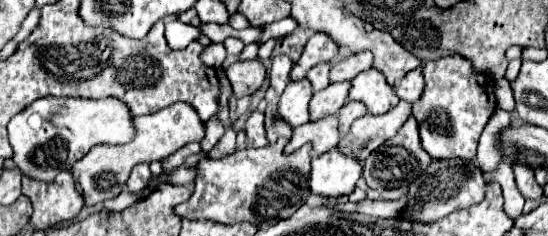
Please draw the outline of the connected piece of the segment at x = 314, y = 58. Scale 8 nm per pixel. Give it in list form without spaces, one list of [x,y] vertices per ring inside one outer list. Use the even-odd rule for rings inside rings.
[[[314,33],[310,37],[310,41],[304,47],[304,53],[300,57],[300,61],[294,65],[292,69],[292,79],[304,79],[306,73],[322,61],[334,61],[336,55],[340,51],[340,45],[336,45],[336,41],[332,41],[330,35],[326,33]]]

